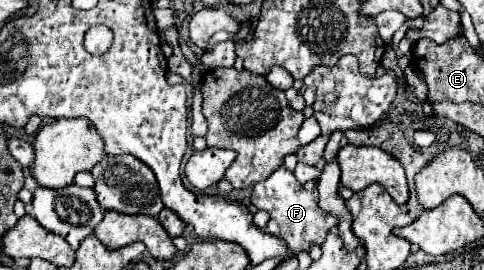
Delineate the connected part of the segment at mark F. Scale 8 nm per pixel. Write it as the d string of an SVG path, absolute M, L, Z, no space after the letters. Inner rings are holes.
M283 166L279 170L275 170L267 180L253 186L251 204L255 204L259 210L269 212L271 220L269 220L265 232L273 234L273 236L283 236L283 240L293 250L293 254L299 254L301 250L309 250L311 242L321 244L325 240L327 232L337 226L337 218L325 214L317 206L317 192L303 190L303 186L297 182L293 172L285 170Z

